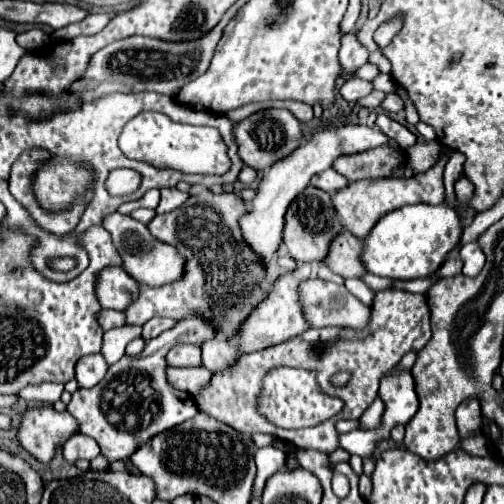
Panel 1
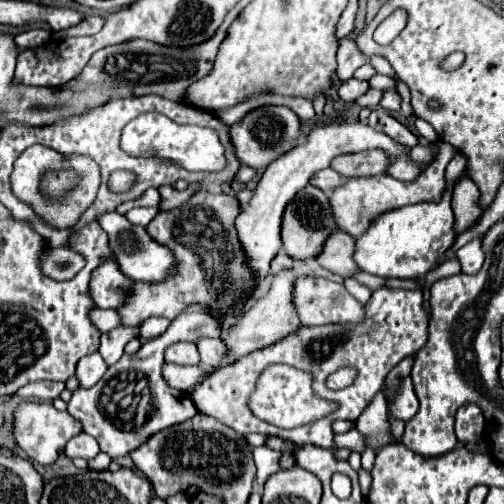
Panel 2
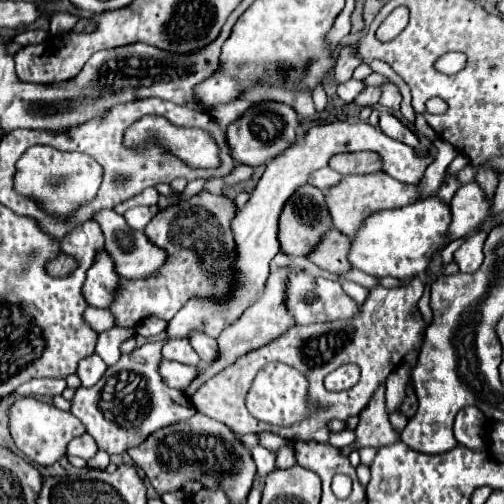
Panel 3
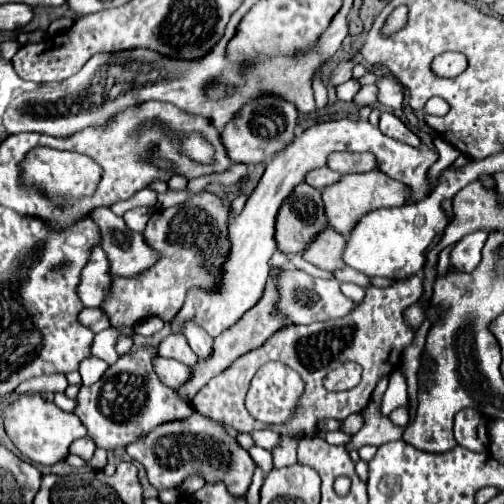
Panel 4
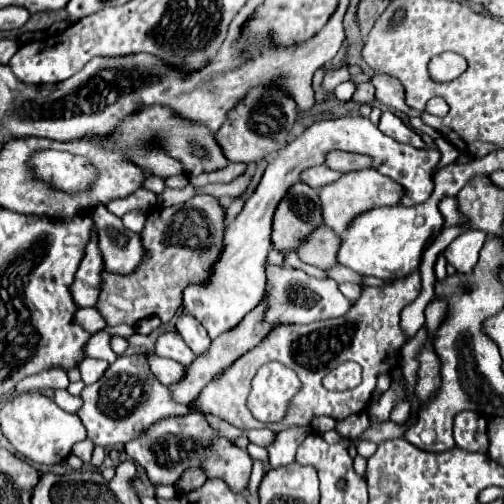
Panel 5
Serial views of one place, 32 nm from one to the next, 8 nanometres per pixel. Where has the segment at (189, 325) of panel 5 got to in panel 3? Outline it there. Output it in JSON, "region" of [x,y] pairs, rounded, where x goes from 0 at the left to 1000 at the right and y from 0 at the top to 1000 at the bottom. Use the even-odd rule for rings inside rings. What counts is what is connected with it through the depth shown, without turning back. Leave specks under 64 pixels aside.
{"region":[[[381,655],[373,663],[373,675],[401,718],[413,718],[413,714],[421,714],[421,706],[429,706],[429,675],[417,671],[413,663],[405,663],[397,655]]]}

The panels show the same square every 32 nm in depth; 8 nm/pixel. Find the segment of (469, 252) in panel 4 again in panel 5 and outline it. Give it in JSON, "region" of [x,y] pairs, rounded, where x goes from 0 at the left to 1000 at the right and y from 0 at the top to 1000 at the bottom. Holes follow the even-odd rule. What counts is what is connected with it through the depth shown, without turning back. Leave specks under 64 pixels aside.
{"region":[[[921,460],[901,472],[877,504],[885,520],[909,536],[909,544],[933,544],[948,520],[948,500],[960,484],[960,472],[960,460]]]}

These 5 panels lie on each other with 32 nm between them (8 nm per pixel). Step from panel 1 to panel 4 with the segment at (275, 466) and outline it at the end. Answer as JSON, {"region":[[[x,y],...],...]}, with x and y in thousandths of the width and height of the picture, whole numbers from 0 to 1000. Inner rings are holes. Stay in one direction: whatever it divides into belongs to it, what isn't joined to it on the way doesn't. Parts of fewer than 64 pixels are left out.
{"region":[[[500,885],[492,897],[496,897],[500,913],[520,929],[524,940],[540,933],[540,901],[536,901],[532,893],[524,893],[524,889],[516,889],[516,885]]]}

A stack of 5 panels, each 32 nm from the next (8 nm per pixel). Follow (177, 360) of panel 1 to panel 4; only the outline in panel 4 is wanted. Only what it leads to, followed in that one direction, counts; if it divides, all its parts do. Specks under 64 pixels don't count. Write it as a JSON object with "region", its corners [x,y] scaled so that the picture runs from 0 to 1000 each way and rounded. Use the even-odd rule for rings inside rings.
{"region":[[[333,663],[329,671],[317,675],[313,683],[313,706],[321,710],[345,710],[369,726],[389,722],[389,702],[373,690],[373,679],[357,663]]]}

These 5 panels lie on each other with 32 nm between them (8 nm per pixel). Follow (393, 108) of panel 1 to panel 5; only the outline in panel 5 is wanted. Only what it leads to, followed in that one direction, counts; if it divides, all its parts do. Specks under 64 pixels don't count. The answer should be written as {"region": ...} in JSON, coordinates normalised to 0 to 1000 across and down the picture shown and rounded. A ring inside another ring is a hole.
{"region":[[[746,147],[738,151],[738,171],[746,175],[746,198],[786,214],[810,230],[833,232],[835,222],[819,214],[810,214],[810,206],[802,202],[802,171],[782,155],[782,151],[766,151],[766,147]]]}

